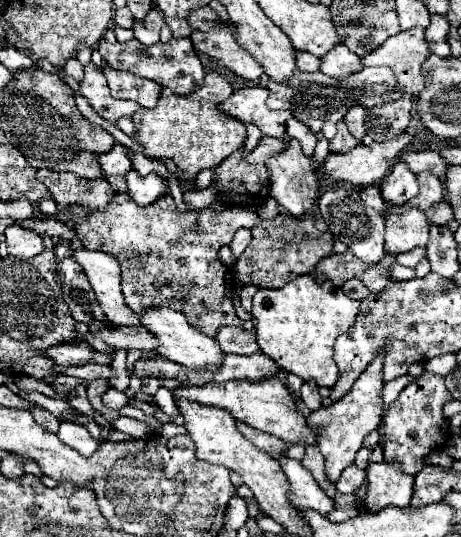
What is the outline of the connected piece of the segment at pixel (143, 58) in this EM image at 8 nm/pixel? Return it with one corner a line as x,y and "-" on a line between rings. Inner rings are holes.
102,39
98,43
98,51
110,67
130,71
130,73
134,73
138,77
144,77
144,79
152,79
158,85
168,87
176,95
190,95
204,85
204,75
206,73
202,69
202,63
200,63
190,39
172,39
170,43
160,45
160,53
154,47
140,45
140,41
136,41
136,39
126,41
126,43
106,43

